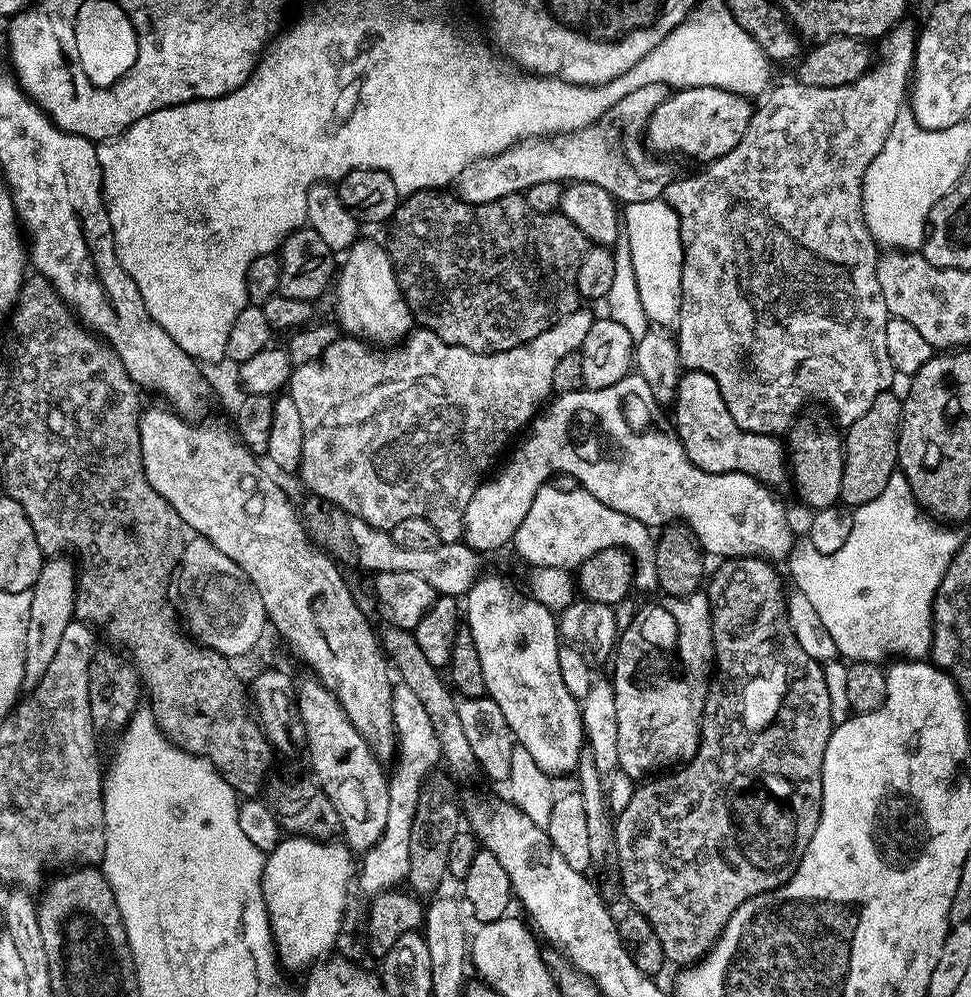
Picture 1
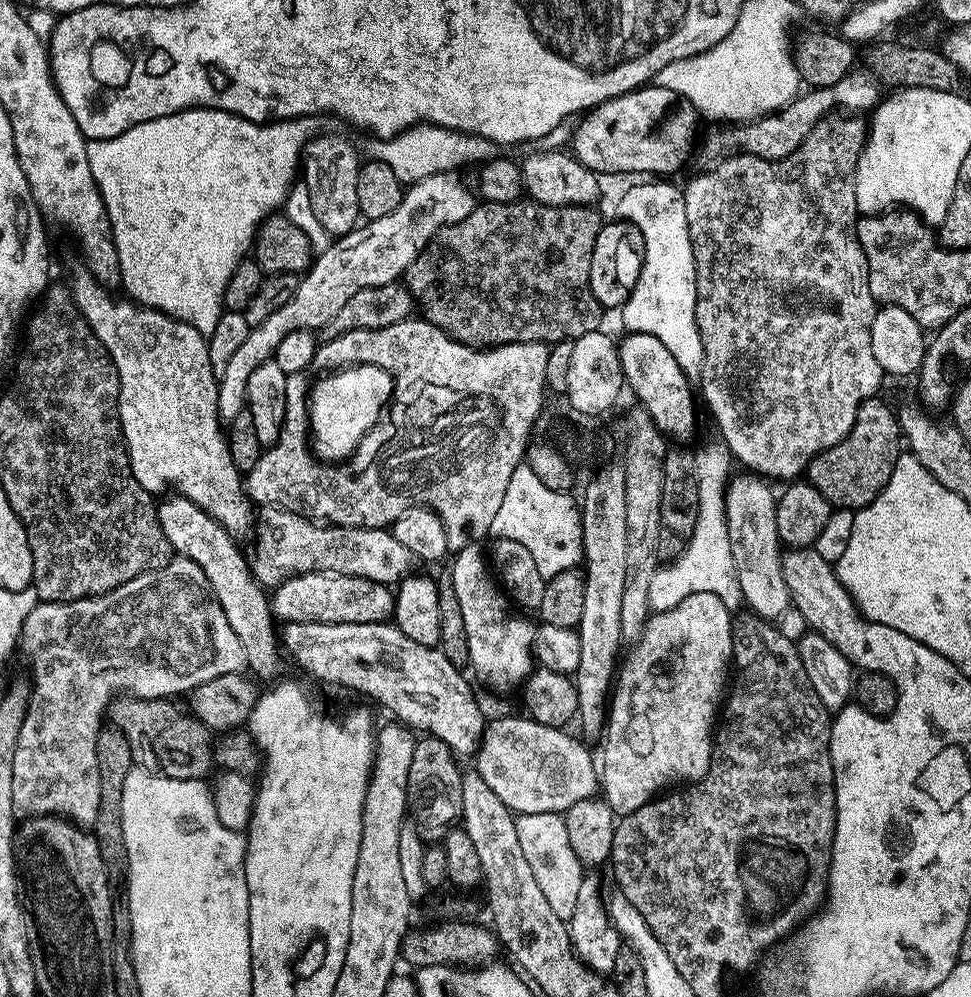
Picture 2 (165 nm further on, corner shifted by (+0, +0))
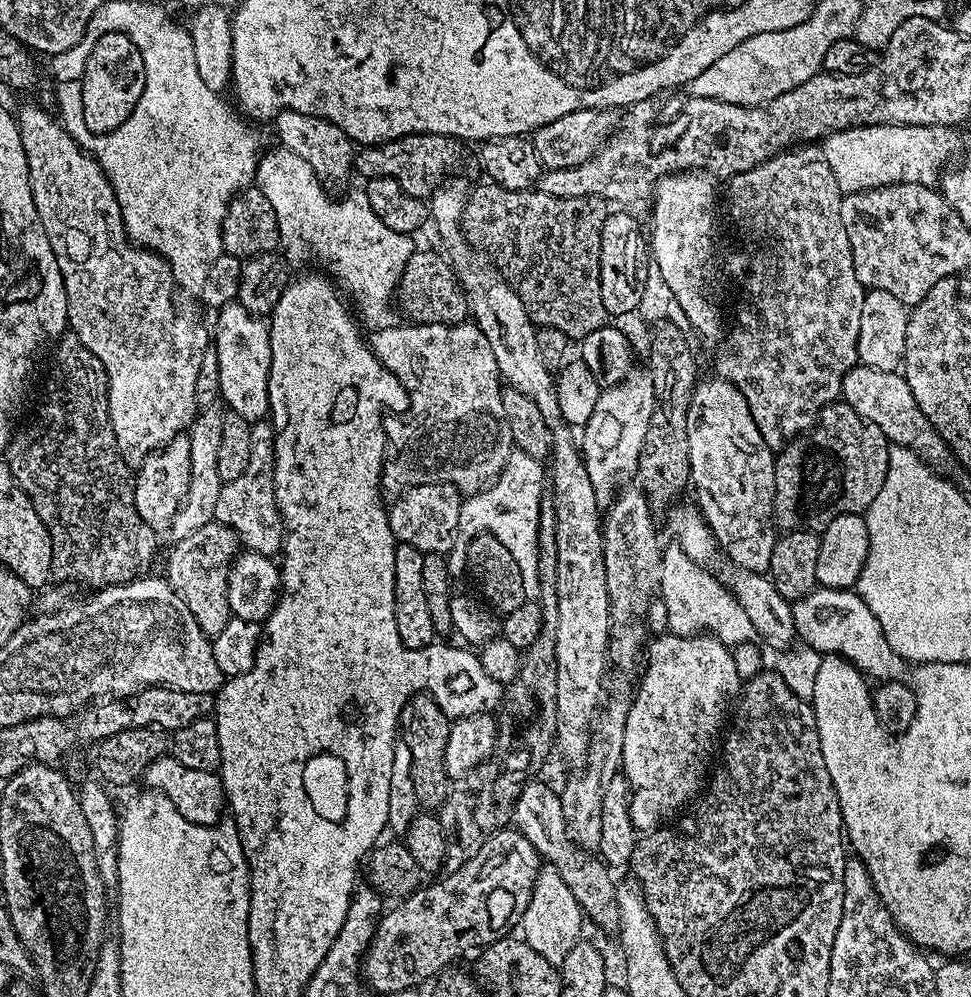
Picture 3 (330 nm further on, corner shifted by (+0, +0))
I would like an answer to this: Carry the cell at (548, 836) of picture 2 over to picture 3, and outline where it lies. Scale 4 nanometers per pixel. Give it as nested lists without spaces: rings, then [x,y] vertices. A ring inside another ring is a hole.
[[[543,865],[536,876],[534,890],[526,914],[521,920],[522,936],[530,947],[551,964],[561,965],[576,943],[581,939],[584,923],[583,908],[571,894],[561,874],[552,865]]]

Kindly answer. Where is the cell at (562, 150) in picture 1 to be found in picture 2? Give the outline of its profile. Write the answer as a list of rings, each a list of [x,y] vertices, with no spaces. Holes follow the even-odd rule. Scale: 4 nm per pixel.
[[[455,171],[439,172],[407,185],[400,205],[393,212],[361,223],[342,238],[333,239],[313,259],[312,267],[300,276],[294,298],[278,306],[278,310],[274,310],[274,314],[268,315],[263,322],[258,322],[258,326],[249,328],[242,346],[238,346],[226,370],[222,370],[218,377],[218,414],[221,421],[231,422],[245,412],[250,374],[275,357],[276,347],[286,334],[312,332],[326,326],[326,322],[330,322],[330,318],[334,318],[334,314],[338,314],[338,310],[342,310],[342,306],[346,306],[347,300],[354,298],[358,290],[397,283],[437,232],[450,224],[462,222],[462,218],[474,211],[478,200],[473,189],[469,185],[468,189],[456,176],[459,175]]]

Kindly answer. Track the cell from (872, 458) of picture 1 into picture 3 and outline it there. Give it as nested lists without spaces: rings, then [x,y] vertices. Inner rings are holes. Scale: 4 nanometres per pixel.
[[[843,402],[827,404],[811,432],[801,434],[788,441],[775,453],[774,498],[772,511],[774,523],[780,530],[823,530],[834,518],[842,514],[867,513],[870,502],[878,498],[882,482],[888,473],[888,449],[890,441],[878,430],[878,426],[868,423]]]

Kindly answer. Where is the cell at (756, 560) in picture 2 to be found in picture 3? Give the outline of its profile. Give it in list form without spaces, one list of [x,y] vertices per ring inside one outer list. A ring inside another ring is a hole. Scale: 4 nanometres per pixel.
[[[701,379],[692,391],[692,401],[688,411],[688,437],[690,438],[691,483],[696,484],[696,500],[700,503],[699,515],[716,538],[719,551],[726,552],[737,564],[737,569],[764,574],[768,572],[770,558],[778,539],[778,529],[774,523],[772,499],[774,498],[774,470],[776,458],[772,449],[762,438],[746,398],[728,380]]]

